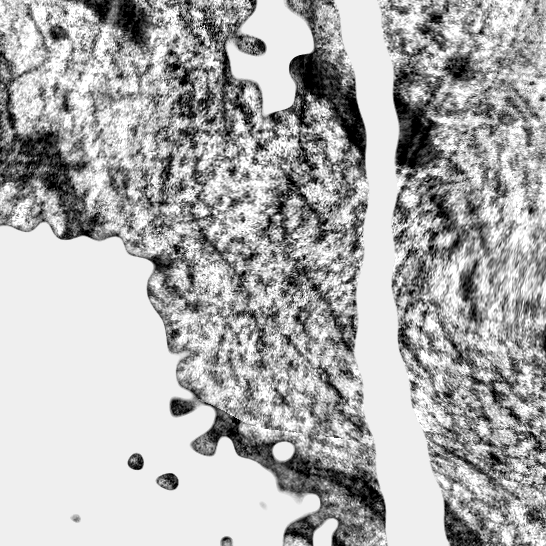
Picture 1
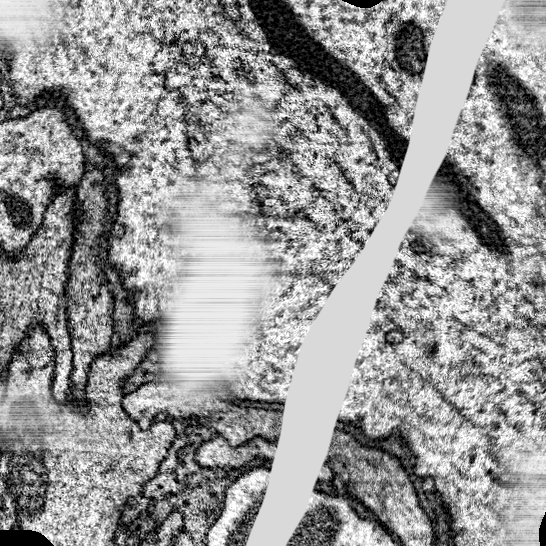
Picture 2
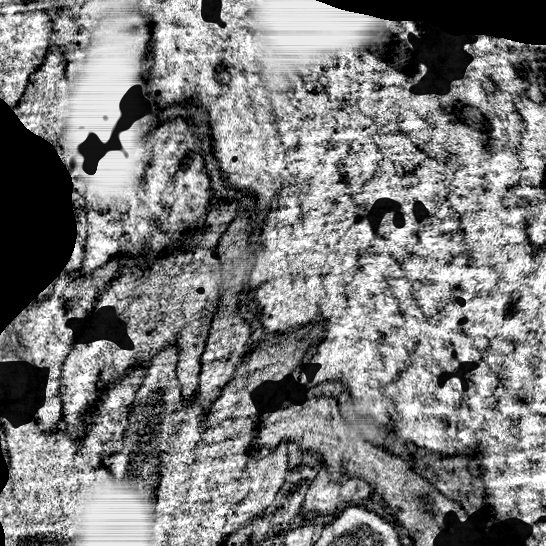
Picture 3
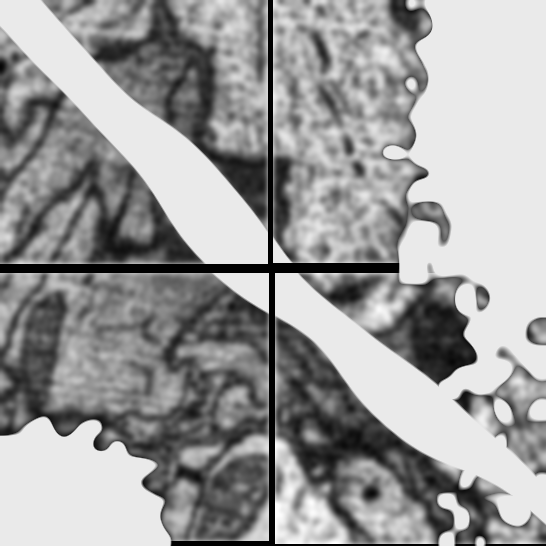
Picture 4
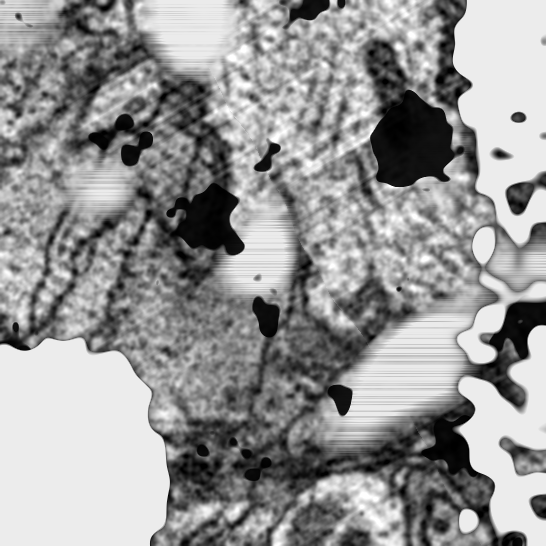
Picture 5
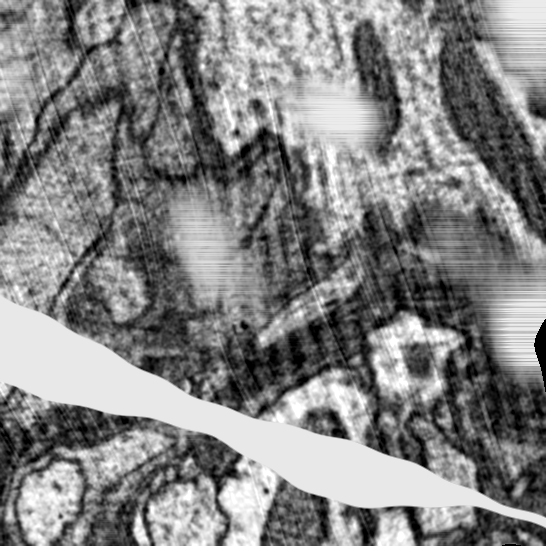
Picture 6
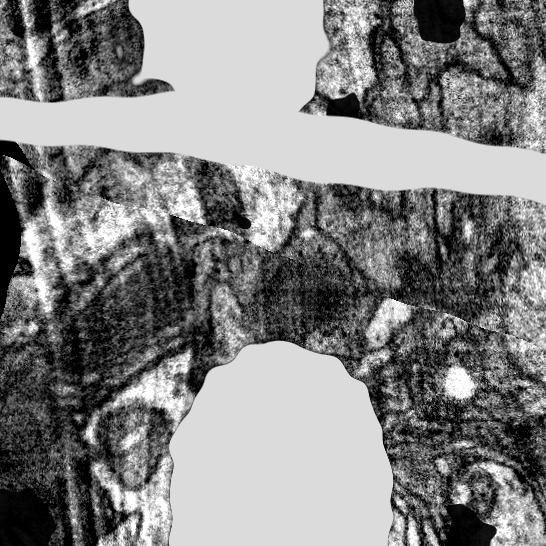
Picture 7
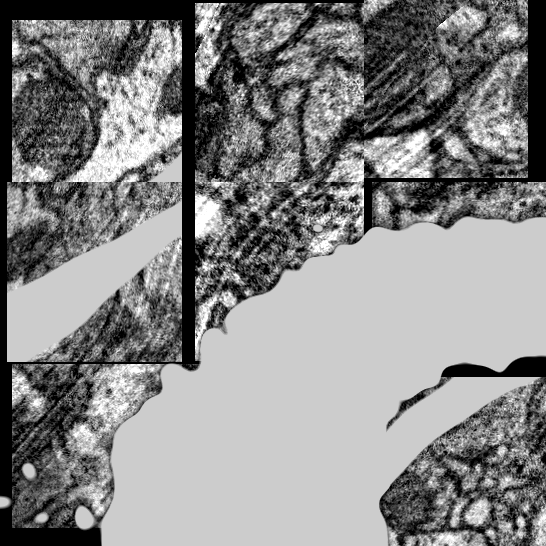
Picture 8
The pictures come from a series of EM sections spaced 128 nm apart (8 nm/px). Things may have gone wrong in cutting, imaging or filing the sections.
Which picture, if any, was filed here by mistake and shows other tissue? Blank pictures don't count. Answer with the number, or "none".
none

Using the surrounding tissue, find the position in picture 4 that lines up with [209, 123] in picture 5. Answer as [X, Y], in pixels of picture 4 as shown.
[210, 28]

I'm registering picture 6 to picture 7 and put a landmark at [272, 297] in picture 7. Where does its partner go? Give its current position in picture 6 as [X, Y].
[302, 254]

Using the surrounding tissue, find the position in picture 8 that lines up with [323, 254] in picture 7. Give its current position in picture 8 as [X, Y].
[27, 72]

